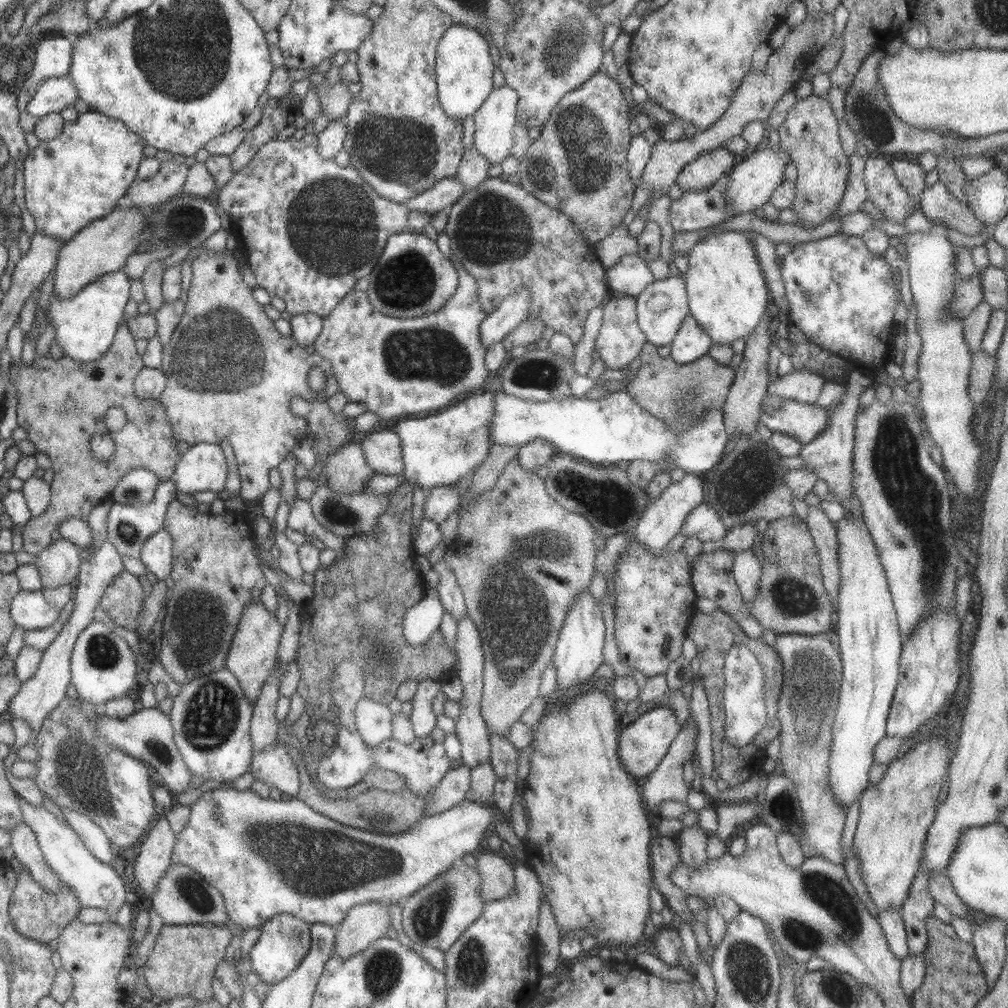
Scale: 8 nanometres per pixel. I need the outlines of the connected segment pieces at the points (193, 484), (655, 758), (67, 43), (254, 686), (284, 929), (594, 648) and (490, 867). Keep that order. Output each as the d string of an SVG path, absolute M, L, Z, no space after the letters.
M203 442L191 445L190 451L183 455L173 480L182 493L193 496L198 492L212 492L225 496L228 474L230 464L224 448Z
M663 704L659 705L632 721L620 734L618 739L619 759L622 766L636 779L648 777L658 766L668 748L676 739L681 724L673 710Z
M65 37L43 39L36 46L36 64L18 95L20 114L28 109L28 104L40 84L51 78L71 74L74 66L76 44L72 40Z
M255 604L244 613L243 621L236 633L226 668L230 669L241 682L248 698L257 704L263 694L264 685L274 676L280 660L280 640L284 634L284 624L278 620L276 613L270 612L264 604Z
M281 914L261 927L262 937L252 950L250 958L254 964L255 972L264 983L268 986L282 983L303 965L312 950L311 925L297 916Z
M588 589L582 590L580 594L576 594L574 604L568 608L568 615L564 619L555 646L552 662L557 672L557 688L566 692L593 678L594 672L603 663L604 635L605 627L601 608Z
M495 852L482 854L476 859L483 885L484 902L508 898L515 890L514 869Z

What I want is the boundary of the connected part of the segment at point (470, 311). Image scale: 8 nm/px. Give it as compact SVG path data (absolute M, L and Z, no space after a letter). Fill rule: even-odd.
M454 250L452 262L460 274L459 290L438 312L416 318L396 318L380 312L371 302L369 291L356 288L325 318L322 336L314 344L316 352L333 362L341 392L354 402L363 401L368 411L380 415L382 419L392 420L394 416L412 416L424 412L424 416L434 415L434 412L445 411L451 407L450 404L458 403L460 398L465 400L464 396L482 392L480 388L488 378L485 365L487 347L479 329L487 318L487 311L479 301L478 280L468 272Z

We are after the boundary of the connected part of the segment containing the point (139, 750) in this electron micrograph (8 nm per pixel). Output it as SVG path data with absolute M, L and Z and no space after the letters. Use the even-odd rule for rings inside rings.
M158 706L137 710L126 718L111 717L104 713L99 716L99 735L112 744L112 747L120 748L120 751L156 768L174 797L190 791L187 788L194 774L176 743L175 725L171 715L162 712Z

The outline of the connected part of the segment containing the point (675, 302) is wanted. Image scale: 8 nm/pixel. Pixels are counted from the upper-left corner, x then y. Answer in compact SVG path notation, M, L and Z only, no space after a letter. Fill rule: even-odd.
M675 275L655 280L635 297L635 301L637 323L647 342L657 347L670 346L682 321L690 312L685 280Z

